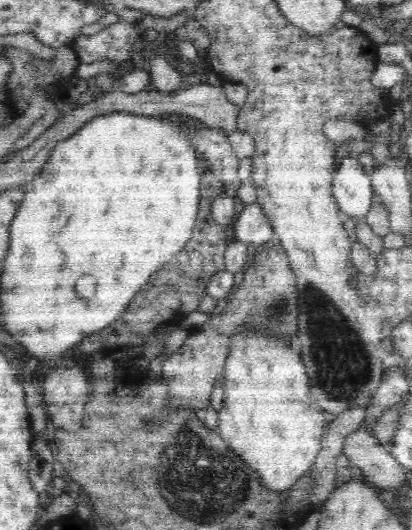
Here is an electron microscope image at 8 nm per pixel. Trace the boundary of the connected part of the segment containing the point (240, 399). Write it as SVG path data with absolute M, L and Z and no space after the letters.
M241 326L231 336L225 360L223 408L218 412L221 438L245 461L269 492L297 484L315 464L331 414L315 407L305 365L282 338Z

